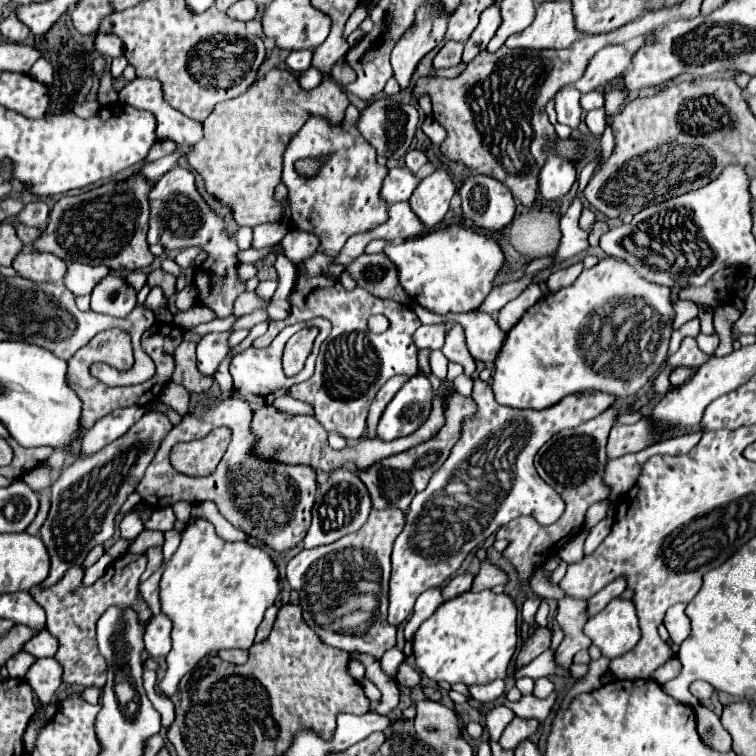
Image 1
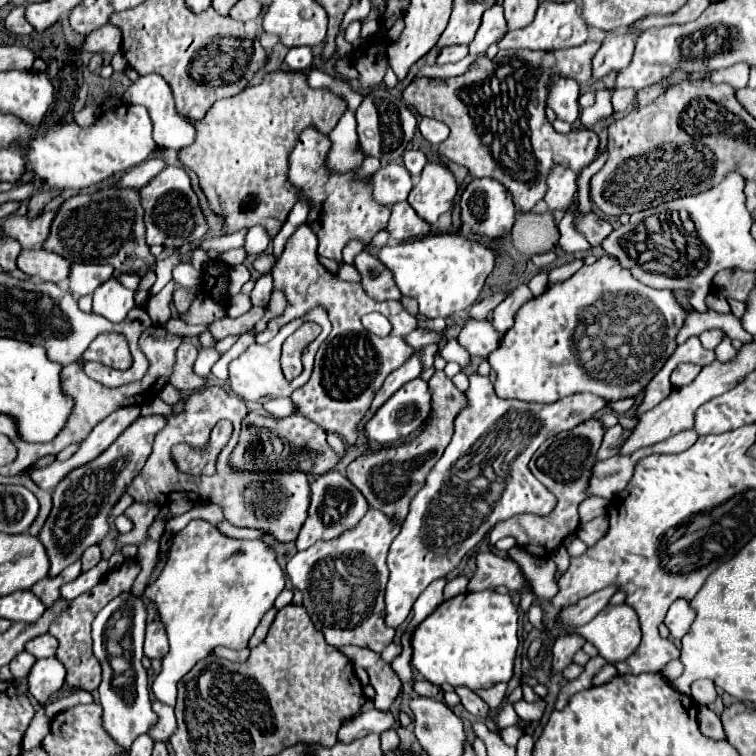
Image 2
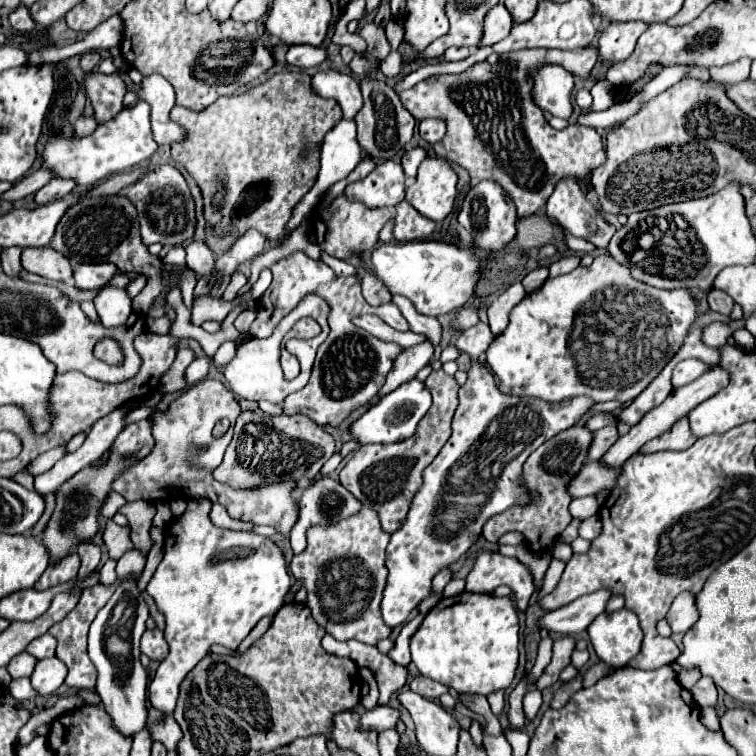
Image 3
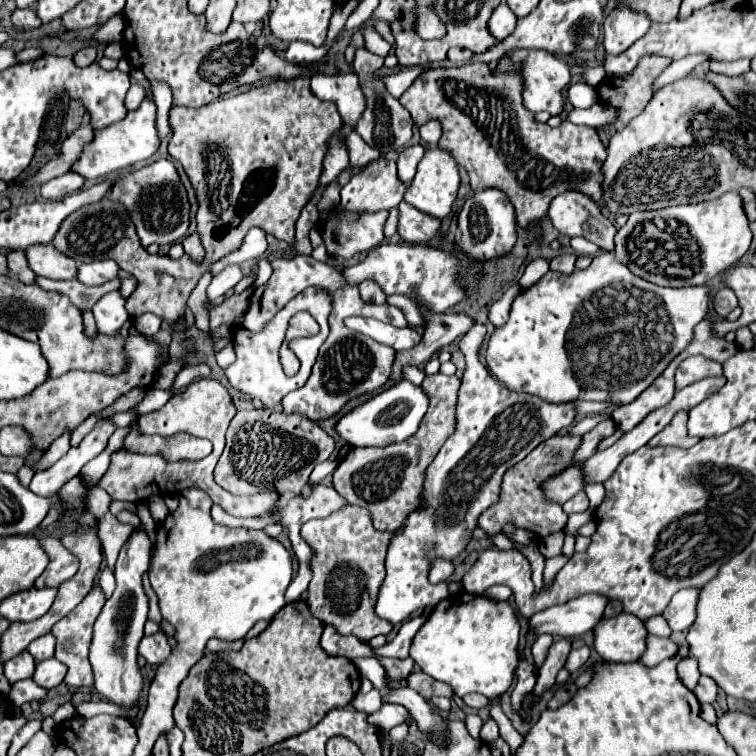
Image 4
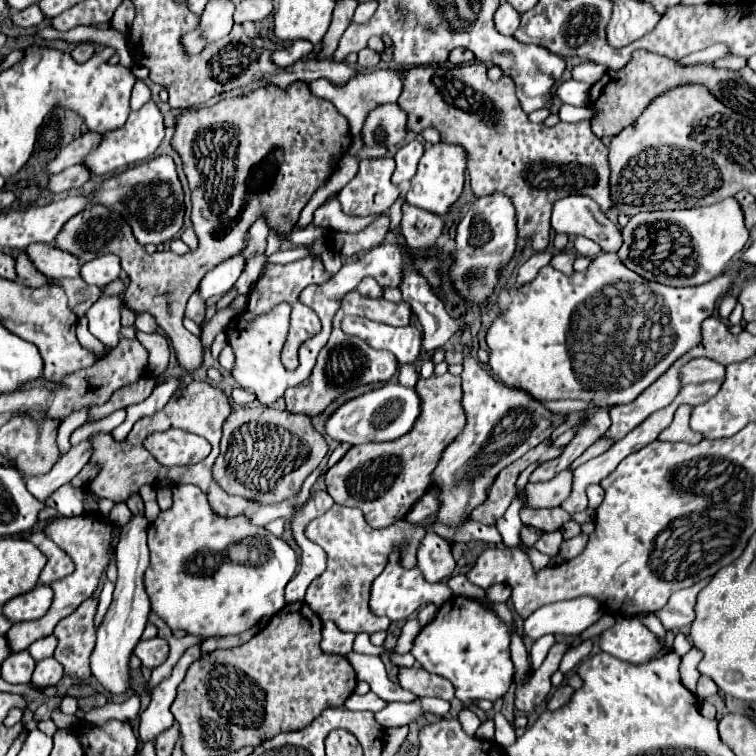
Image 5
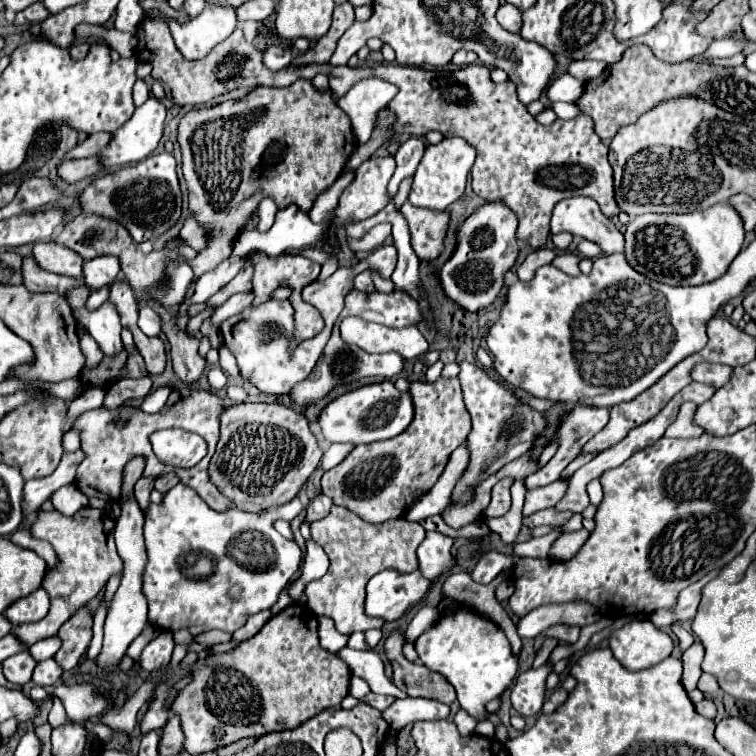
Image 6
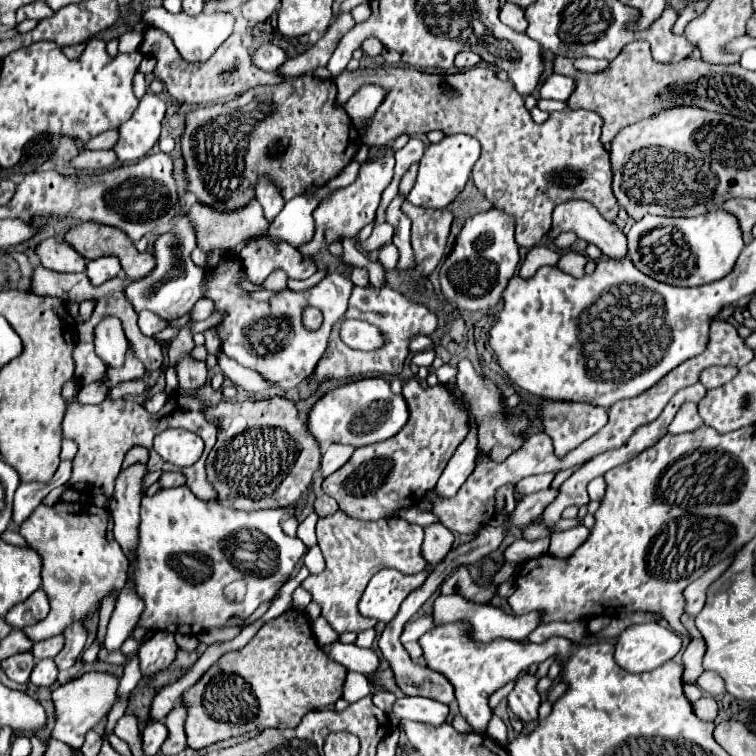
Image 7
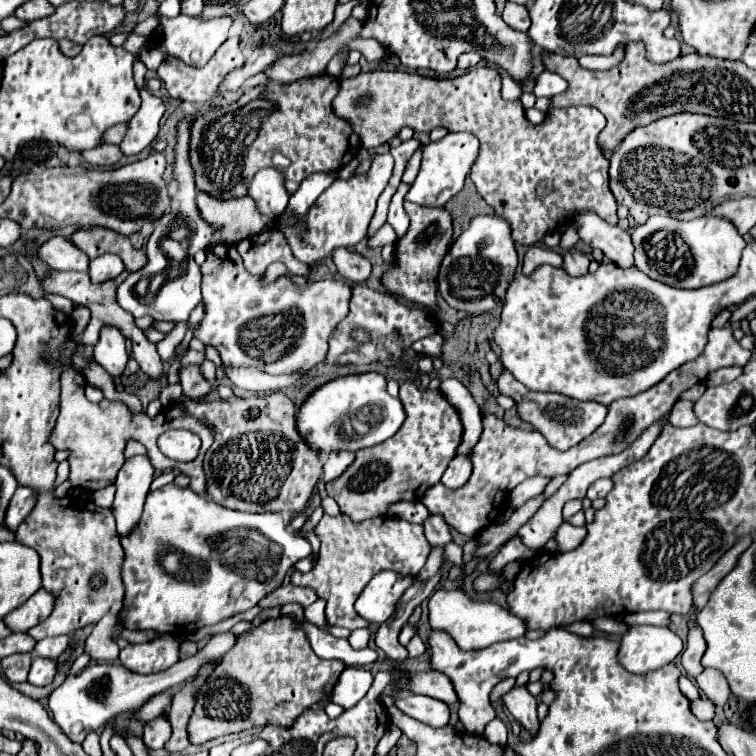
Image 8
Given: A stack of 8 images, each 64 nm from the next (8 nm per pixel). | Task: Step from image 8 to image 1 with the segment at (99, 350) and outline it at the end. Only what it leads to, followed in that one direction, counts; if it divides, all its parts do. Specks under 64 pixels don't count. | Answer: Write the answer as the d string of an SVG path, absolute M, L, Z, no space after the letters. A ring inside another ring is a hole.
M108 274L92 290L90 308L98 314L124 318L132 308L136 308L136 290L124 280L122 274Z

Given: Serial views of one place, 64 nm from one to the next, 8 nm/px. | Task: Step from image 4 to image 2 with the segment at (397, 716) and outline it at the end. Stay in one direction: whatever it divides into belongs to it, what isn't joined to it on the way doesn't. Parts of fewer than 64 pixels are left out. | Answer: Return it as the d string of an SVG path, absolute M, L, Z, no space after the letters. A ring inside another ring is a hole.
M370 708L354 718L348 718L342 722L338 730L338 740L344 744L350 744L356 738L362 738L372 732L384 732L394 726L394 716L390 712L380 712L376 708Z

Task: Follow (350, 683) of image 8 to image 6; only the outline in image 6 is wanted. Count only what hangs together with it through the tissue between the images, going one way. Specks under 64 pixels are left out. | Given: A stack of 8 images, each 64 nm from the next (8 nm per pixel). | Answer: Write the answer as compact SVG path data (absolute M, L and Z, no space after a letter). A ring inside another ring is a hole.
M352 678L350 680L350 696L354 696L354 698L364 698L366 694L370 692L370 688L368 688L368 684L362 680L362 678Z

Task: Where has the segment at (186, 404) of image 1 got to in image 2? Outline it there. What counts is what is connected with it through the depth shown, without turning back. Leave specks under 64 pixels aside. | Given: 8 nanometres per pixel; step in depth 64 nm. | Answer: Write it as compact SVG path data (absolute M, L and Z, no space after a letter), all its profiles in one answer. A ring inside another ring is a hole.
M168 384L162 388L160 396L162 396L162 400L164 400L166 404L170 404L170 406L174 406L174 404L182 402L182 392L180 392L178 388L172 388L172 386L168 386Z

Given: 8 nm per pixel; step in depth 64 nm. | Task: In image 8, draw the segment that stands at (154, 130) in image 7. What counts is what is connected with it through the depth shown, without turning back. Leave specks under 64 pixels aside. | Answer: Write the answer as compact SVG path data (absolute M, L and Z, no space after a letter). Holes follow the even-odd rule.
M142 90L140 96L142 96L142 106L134 114L134 118L128 120L128 132L120 142L120 150L124 156L136 156L152 144L152 140L158 134L160 118L166 110L164 102L152 92Z

